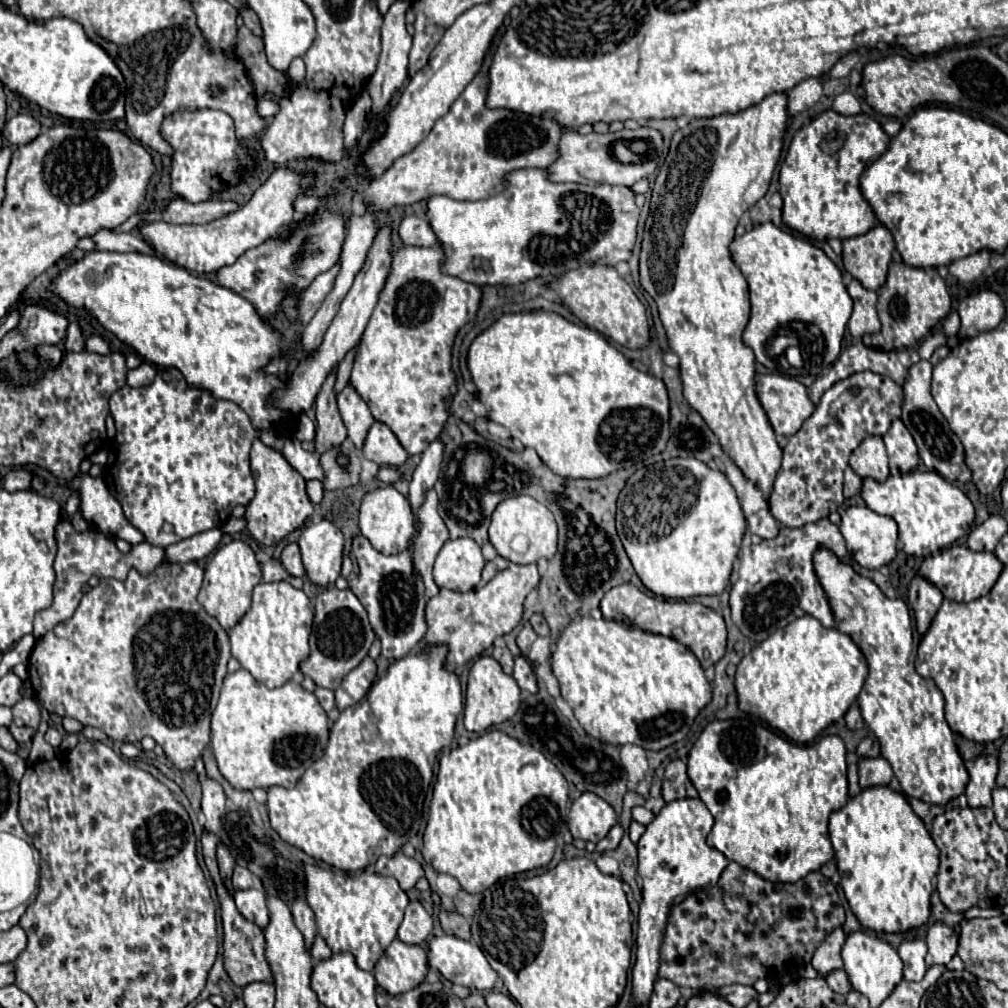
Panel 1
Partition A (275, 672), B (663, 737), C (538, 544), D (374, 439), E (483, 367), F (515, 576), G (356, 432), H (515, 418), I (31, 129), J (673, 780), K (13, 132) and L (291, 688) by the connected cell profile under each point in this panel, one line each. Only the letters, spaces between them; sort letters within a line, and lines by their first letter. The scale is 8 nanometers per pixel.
A
B
C
D
E H
F
G
I K
J
L

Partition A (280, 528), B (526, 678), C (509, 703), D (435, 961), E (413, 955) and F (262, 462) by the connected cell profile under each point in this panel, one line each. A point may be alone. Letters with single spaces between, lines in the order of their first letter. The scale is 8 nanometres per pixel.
A F
B
C
D
E

